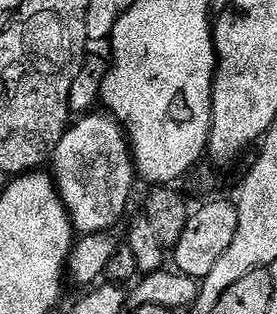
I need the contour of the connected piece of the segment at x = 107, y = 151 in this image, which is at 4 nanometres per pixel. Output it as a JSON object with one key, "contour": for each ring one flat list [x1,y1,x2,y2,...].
{"contour":[[100,111,81,116,77,121,80,122,77,125,75,122,64,132,64,137,53,151,50,158,50,166,52,165,50,173,68,216,72,219,73,230,80,235,106,233,115,230,117,228,115,225,123,219,124,212,128,209,128,200,132,197,132,184,138,181,128,134,124,132,123,125,115,117]]}

